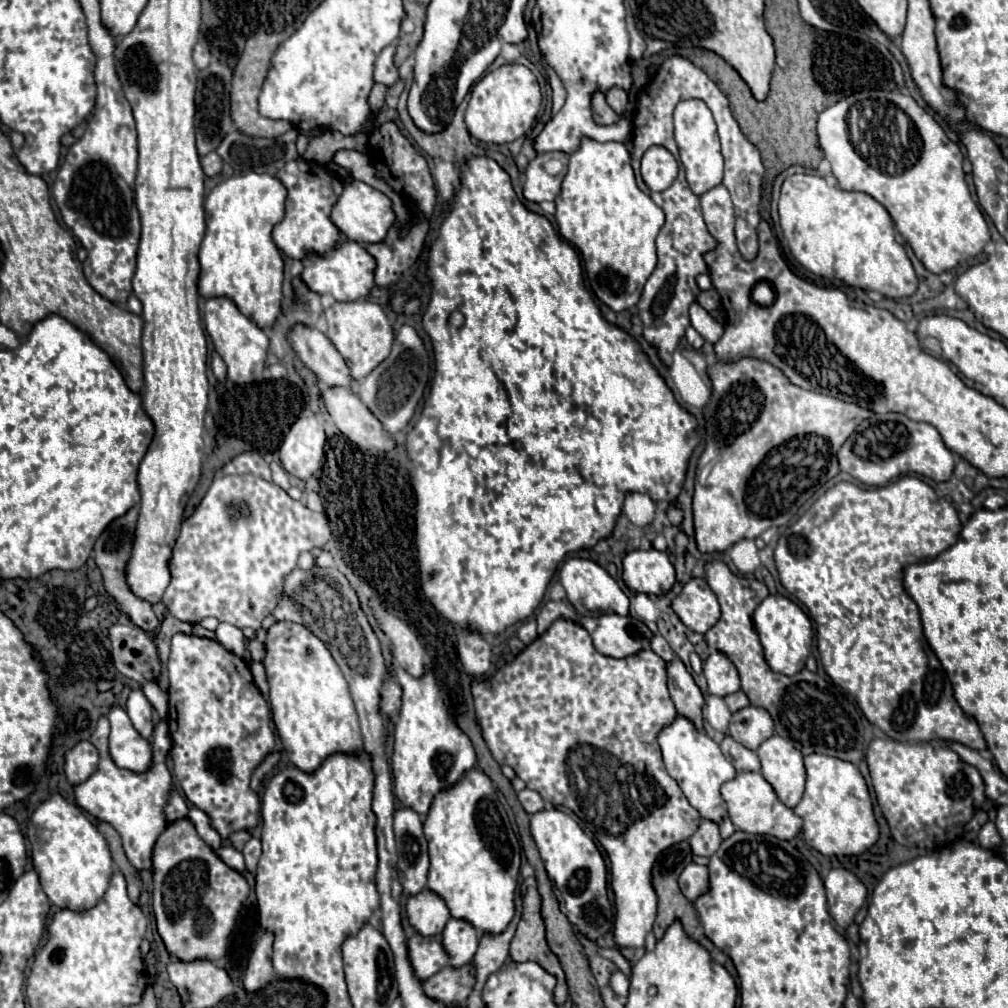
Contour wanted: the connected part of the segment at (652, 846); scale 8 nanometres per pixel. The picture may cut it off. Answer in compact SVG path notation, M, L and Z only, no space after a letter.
M557 620L491 678L473 680L471 692L475 714L493 758L499 764L511 766L527 788L539 792L543 800L573 810L607 850L617 908L615 942L619 946L643 948L657 912L651 868L665 848L687 840L701 824L699 812L667 774L657 744L659 732L678 715L667 687L665 660L653 650L641 650L619 660L603 656L593 648L591 636L583 626Z

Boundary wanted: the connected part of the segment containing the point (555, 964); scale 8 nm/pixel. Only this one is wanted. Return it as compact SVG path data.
M527 878L523 880L523 914L521 914L521 920L517 924L517 932L511 940L511 950L509 950L509 956L513 962L527 962L527 960L533 960L537 962L543 970L547 970L549 974L553 974L557 978L557 984L555 984L555 990L553 990L553 1000L557 1006L561 1006L565 1000L567 1000L567 982L565 982L565 974L561 970L561 964L557 960L557 956L549 950L549 946L545 944L545 926L543 926L543 920L541 920L541 896L537 892L537 882L535 878Z

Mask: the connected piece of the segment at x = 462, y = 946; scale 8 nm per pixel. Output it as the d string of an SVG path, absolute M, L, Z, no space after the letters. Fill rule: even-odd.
M449 918L445 930L443 930L443 946L451 956L451 966L463 966L467 964L479 944L479 930L473 928L467 920Z

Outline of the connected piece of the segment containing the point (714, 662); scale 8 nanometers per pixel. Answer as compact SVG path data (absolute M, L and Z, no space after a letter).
M711 652L703 664L703 674L707 678L707 692L717 696L727 696L739 690L739 672L735 664L723 652Z

